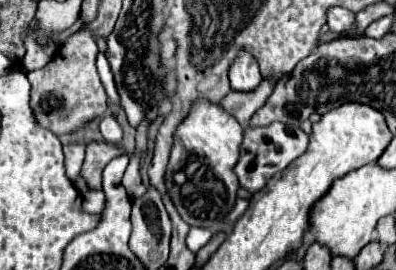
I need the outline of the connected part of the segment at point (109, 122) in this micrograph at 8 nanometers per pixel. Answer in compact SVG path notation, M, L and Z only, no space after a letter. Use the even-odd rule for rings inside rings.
M106 116L101 120L99 130L105 141L120 141L122 139L123 131L120 124L115 121L117 120L113 116Z

